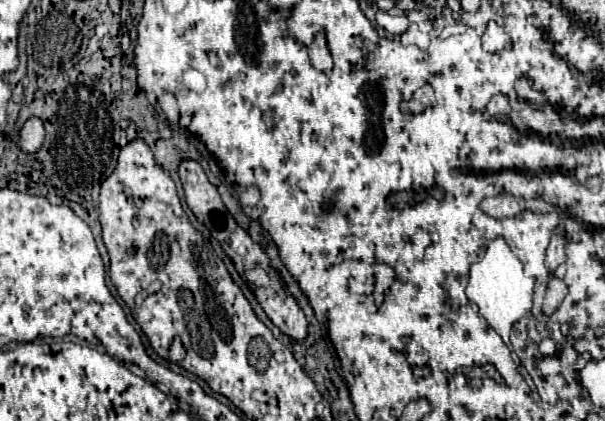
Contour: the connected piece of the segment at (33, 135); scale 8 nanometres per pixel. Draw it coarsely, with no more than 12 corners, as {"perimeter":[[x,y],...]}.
{"perimeter":[[29,118],[21,128],[19,146],[37,152],[45,138],[39,118]]}

